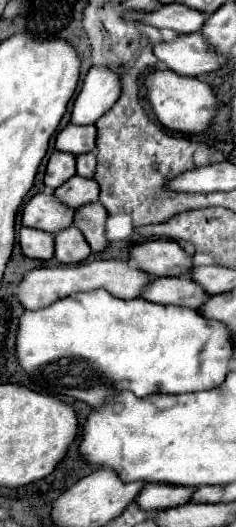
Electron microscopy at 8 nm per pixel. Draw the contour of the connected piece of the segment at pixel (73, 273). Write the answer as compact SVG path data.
M94 260L94 262L84 262L84 264L74 264L74 266L56 266L56 268L34 268L22 276L22 282L16 288L16 300L26 308L26 310L38 310L44 306L50 306L58 298L66 298L76 292L90 292L104 288L116 298L138 298L140 290L150 282L150 278L126 262L118 260Z

